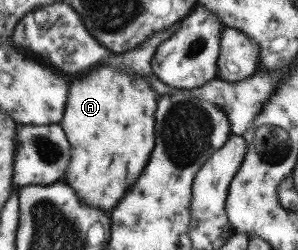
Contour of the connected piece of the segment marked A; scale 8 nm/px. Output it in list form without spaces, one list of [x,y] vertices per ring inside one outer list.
[[[106,64],[74,78],[70,82],[66,112],[59,122],[72,144],[72,160],[60,182],[74,188],[88,204],[112,212],[155,149],[156,96],[147,78],[132,72],[126,74],[114,65]]]

